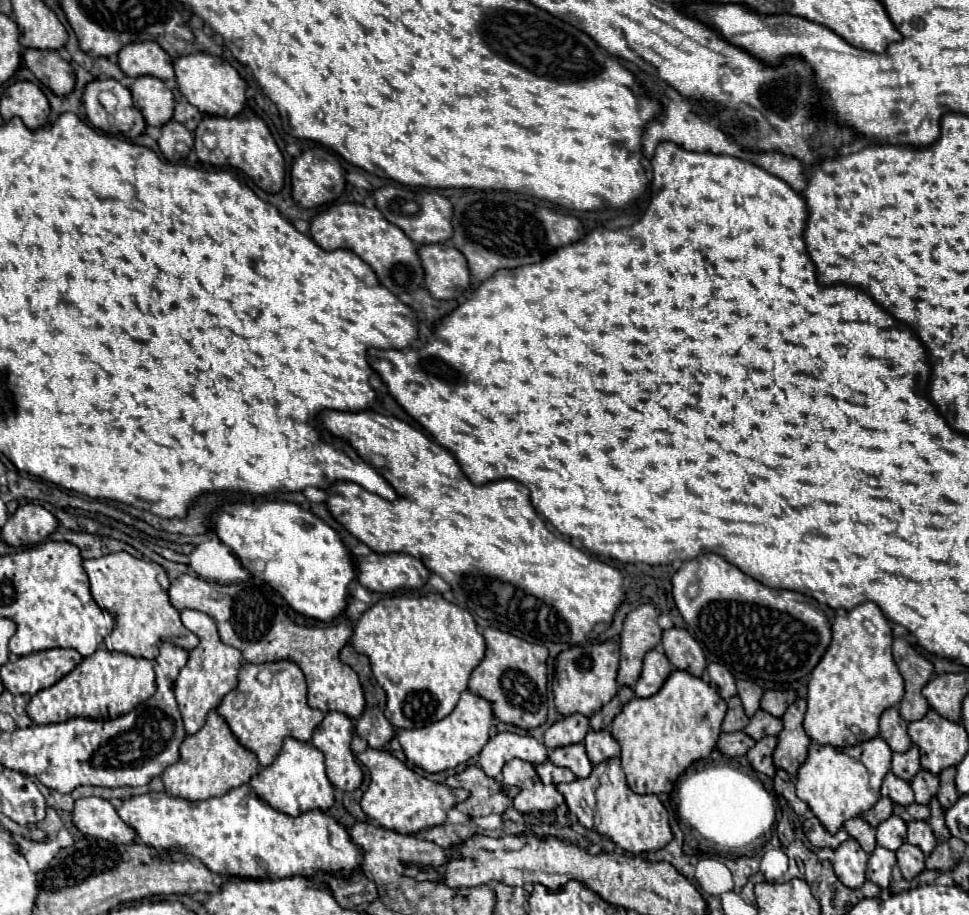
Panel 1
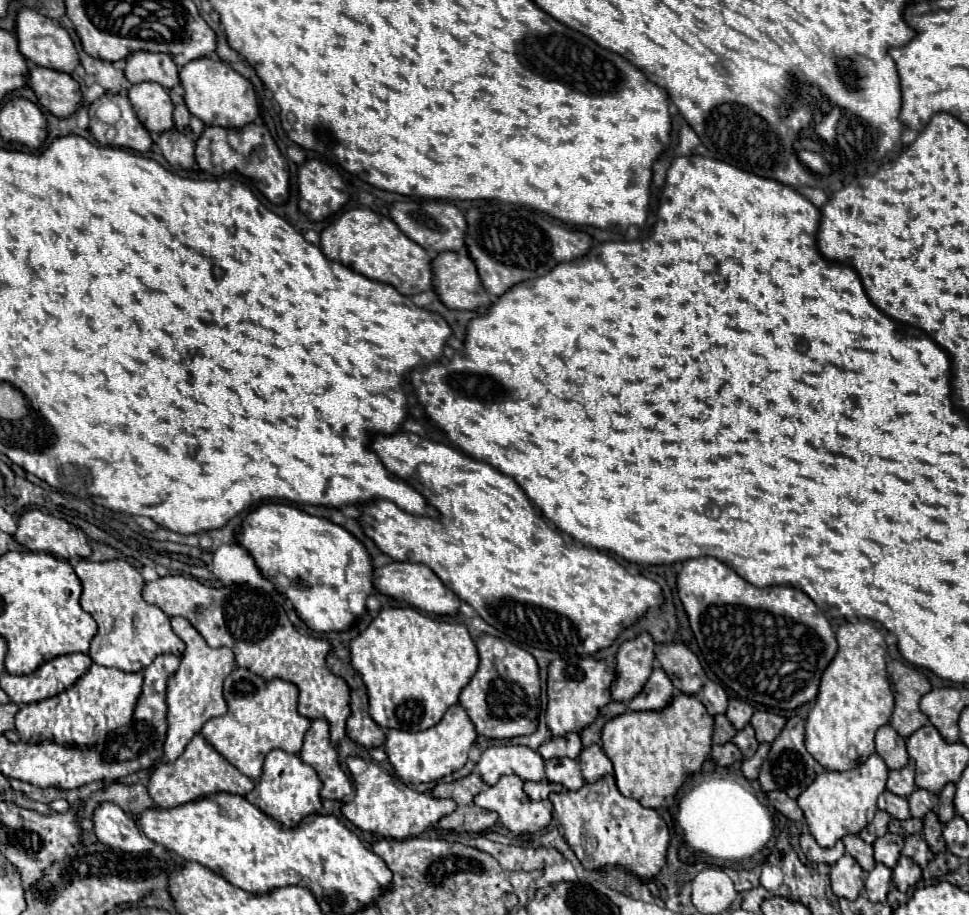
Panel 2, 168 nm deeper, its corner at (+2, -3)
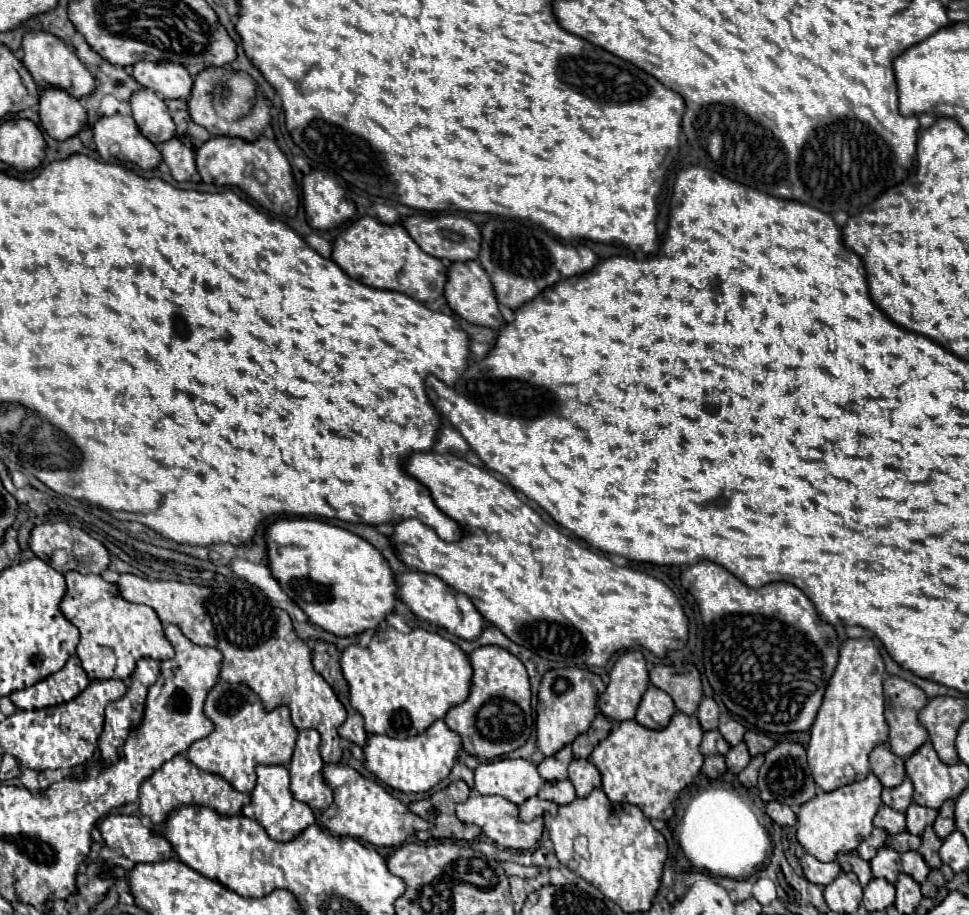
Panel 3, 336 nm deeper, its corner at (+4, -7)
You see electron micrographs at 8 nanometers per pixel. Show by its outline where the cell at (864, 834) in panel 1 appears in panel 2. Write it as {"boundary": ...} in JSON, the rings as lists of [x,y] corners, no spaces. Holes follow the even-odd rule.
{"boundary":[[[845,835],[843,837],[843,843],[845,843],[847,853],[851,857],[855,857],[865,871],[871,871],[873,869],[875,859],[873,859],[873,847],[869,843],[865,843],[859,835]]]}

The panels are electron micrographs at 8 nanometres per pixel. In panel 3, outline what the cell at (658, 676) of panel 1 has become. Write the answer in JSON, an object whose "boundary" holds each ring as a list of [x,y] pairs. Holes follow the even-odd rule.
{"boundary":[[[651,685],[641,699],[635,721],[647,729],[665,729],[675,713],[677,709],[673,699],[665,691]]]}

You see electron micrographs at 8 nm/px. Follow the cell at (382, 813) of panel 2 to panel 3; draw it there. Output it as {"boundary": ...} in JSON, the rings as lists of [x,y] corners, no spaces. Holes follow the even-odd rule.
{"boundary":[[[325,765],[323,779],[333,791],[333,803],[321,813],[321,827],[331,835],[349,835],[363,843],[371,843],[375,847],[399,847],[409,835],[419,829],[429,829],[429,823],[421,817],[413,815],[407,805],[397,801],[393,795],[385,791],[385,787],[377,781],[365,779],[349,765]]]}

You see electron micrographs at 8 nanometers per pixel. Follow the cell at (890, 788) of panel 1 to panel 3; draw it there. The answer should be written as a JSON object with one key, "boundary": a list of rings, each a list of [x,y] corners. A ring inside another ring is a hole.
{"boundary":[[[883,805],[875,819],[873,819],[873,825],[879,827],[879,829],[885,829],[889,835],[897,835],[897,833],[903,833],[905,831],[905,815]]]}

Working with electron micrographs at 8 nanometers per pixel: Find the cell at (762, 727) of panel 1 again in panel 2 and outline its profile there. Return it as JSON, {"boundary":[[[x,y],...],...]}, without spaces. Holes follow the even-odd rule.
{"boundary":[[[747,725],[741,731],[737,731],[737,735],[733,737],[733,743],[741,749],[743,757],[751,757],[759,747],[759,741],[755,739],[755,729],[751,725]]]}

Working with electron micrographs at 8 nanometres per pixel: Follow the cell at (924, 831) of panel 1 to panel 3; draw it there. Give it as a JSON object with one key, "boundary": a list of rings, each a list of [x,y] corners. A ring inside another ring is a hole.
{"boundary":[[[909,851],[901,855],[901,865],[903,865],[903,873],[907,873],[909,877],[913,877],[919,885],[927,879],[929,875],[929,865],[925,863],[925,859],[917,853],[917,851]]]}

